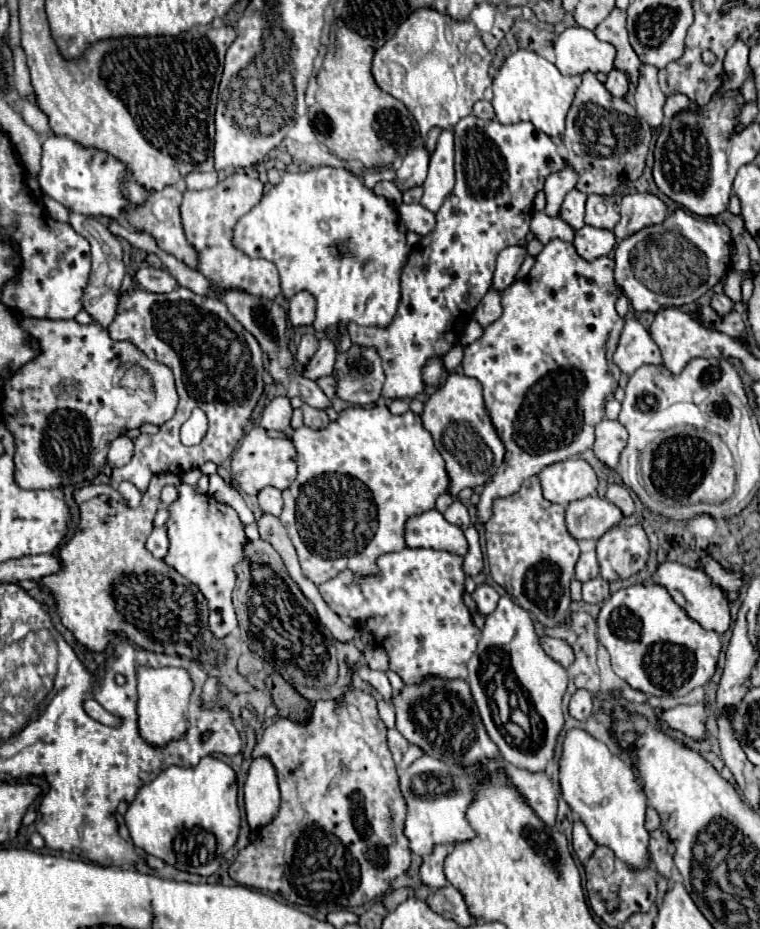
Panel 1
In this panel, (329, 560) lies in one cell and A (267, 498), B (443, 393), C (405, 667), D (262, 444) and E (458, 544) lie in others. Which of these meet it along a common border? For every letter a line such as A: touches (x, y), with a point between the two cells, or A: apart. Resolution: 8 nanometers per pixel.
A: touches (283, 503)
B: touches (437, 450)
C: touches (362, 574)
D: touches (297, 464)
E: touches (406, 520)

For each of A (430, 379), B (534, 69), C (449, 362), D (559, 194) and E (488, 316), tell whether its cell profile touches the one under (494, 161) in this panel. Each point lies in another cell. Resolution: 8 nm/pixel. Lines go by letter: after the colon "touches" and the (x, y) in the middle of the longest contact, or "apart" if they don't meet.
A: touches (424, 367)
B: touches (525, 120)
C: touches (450, 350)
D: touches (550, 175)
E: touches (479, 301)

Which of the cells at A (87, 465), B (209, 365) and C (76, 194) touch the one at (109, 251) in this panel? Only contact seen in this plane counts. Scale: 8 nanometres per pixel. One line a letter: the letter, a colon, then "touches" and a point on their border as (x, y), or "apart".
A: touches (99, 325)
B: touches (116, 310)
C: touches (86, 215)

